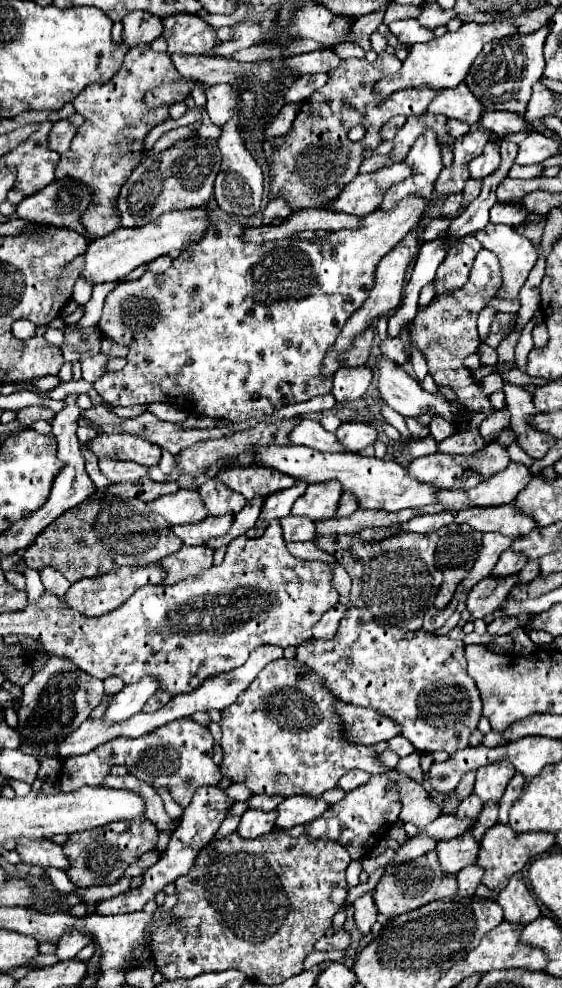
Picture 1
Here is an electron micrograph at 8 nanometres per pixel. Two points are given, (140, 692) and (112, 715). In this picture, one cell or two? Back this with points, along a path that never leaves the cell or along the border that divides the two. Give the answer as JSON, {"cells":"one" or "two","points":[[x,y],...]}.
{"cells":"one","points":[[139,699]]}

